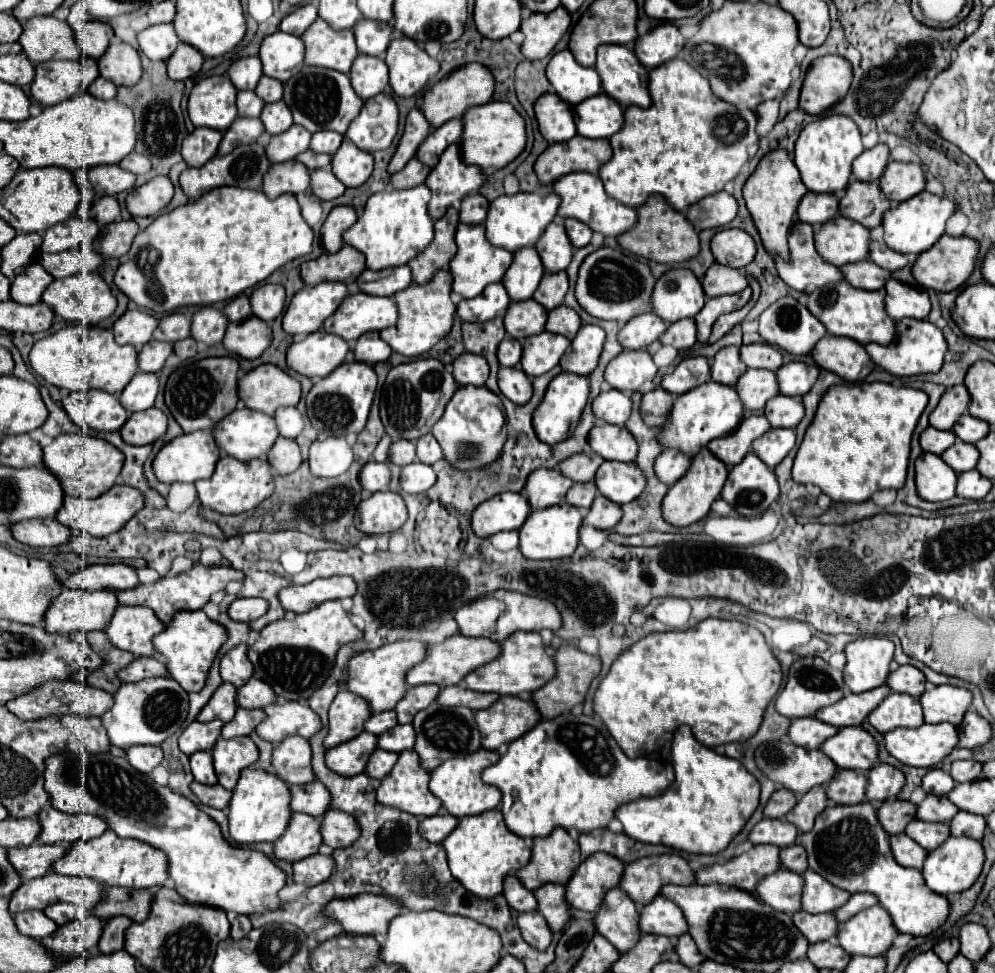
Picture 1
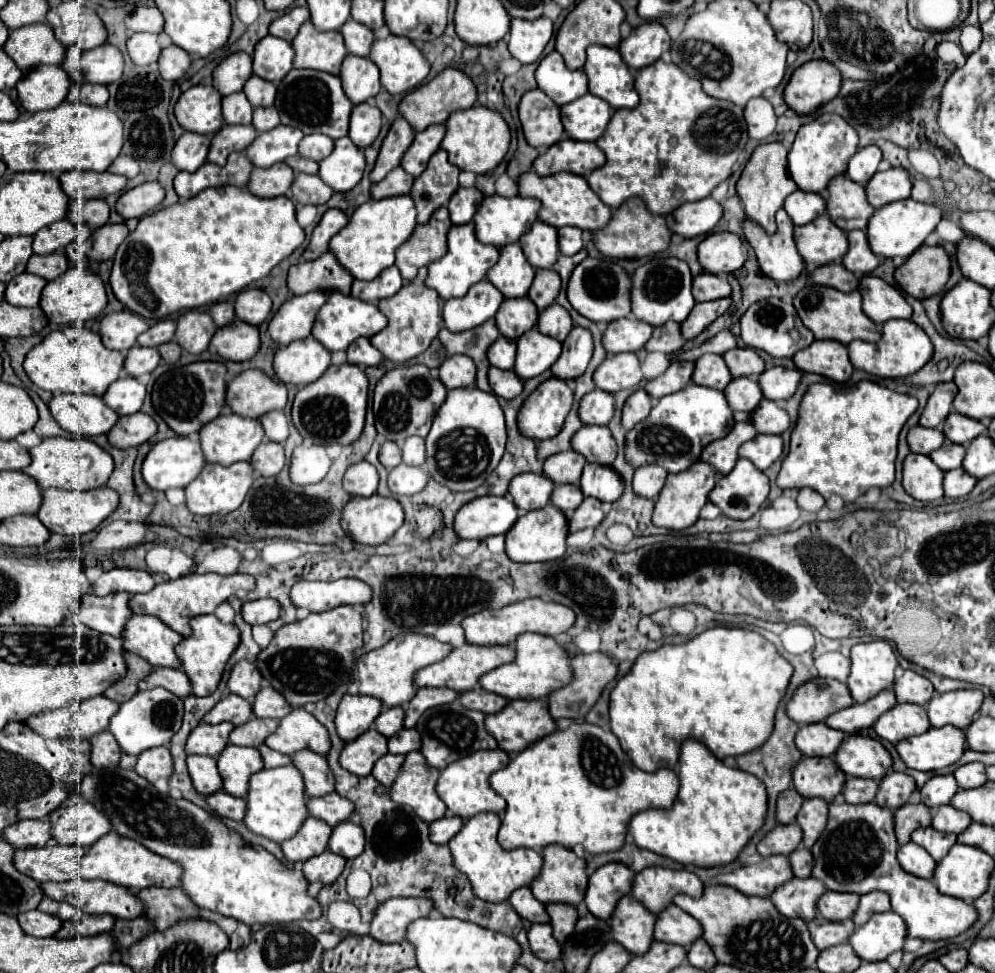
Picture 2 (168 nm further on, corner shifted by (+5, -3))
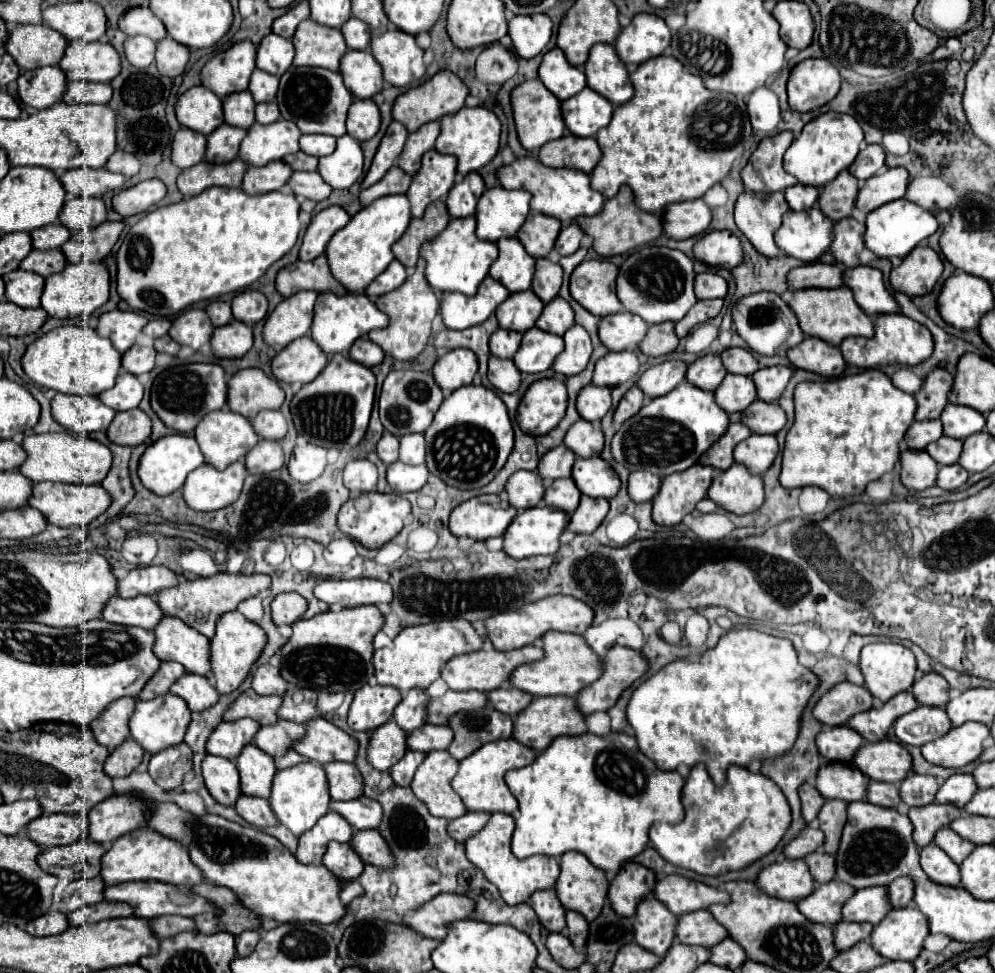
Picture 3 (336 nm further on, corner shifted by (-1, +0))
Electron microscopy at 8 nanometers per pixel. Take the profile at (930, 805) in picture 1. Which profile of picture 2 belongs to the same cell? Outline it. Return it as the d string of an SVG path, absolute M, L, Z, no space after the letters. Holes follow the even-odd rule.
M945 805L945 807L939 807L939 811L933 813L933 825L931 827L941 831L941 833L955 833L955 835L959 835L971 823L973 823L973 819L967 813L955 809L951 805Z

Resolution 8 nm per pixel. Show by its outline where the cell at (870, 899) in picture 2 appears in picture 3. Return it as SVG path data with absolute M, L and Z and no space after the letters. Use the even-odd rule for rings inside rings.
M897 878L887 886L887 900L893 908L909 906L913 898L913 882L909 878Z

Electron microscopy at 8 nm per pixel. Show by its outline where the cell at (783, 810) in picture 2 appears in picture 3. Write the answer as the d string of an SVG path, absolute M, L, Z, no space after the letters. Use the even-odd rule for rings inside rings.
M811 784L799 786L799 798L801 798L801 816L809 824L811 820L815 820L815 816L821 810L825 798Z

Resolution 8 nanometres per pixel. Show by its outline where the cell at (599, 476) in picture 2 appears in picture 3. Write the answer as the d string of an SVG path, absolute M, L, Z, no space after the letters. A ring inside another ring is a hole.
M599 456L577 458L571 476L581 494L587 494L591 498L611 500L621 488L621 480L615 470Z

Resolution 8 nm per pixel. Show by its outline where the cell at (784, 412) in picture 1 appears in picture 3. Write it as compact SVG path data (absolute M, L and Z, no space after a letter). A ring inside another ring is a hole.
M755 400L747 410L741 412L741 422L747 424L755 434L777 434L785 426L787 416L779 404Z

